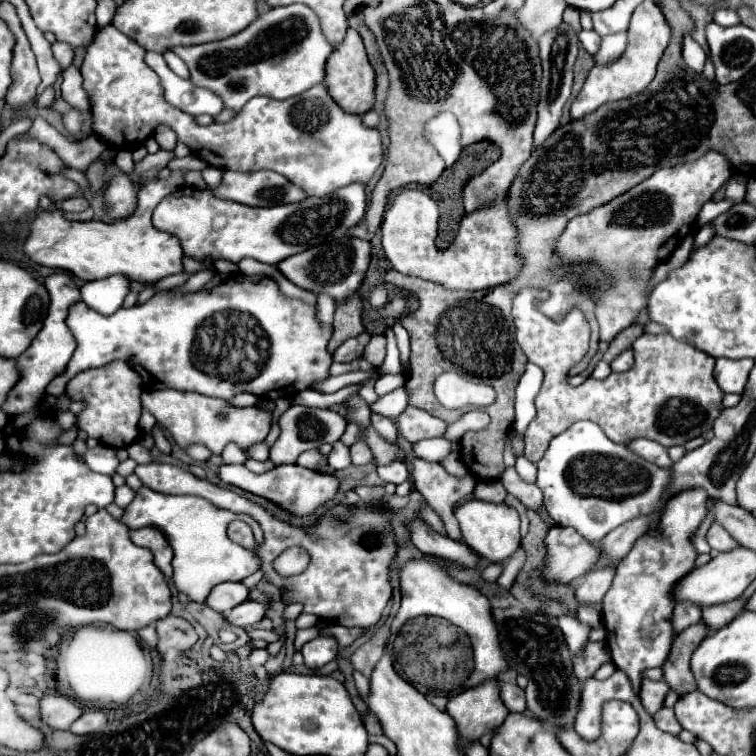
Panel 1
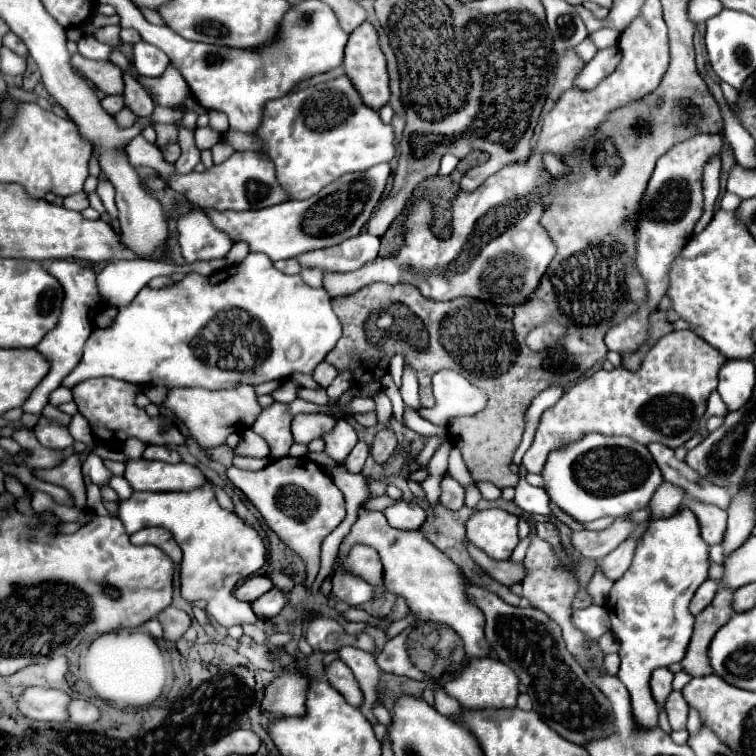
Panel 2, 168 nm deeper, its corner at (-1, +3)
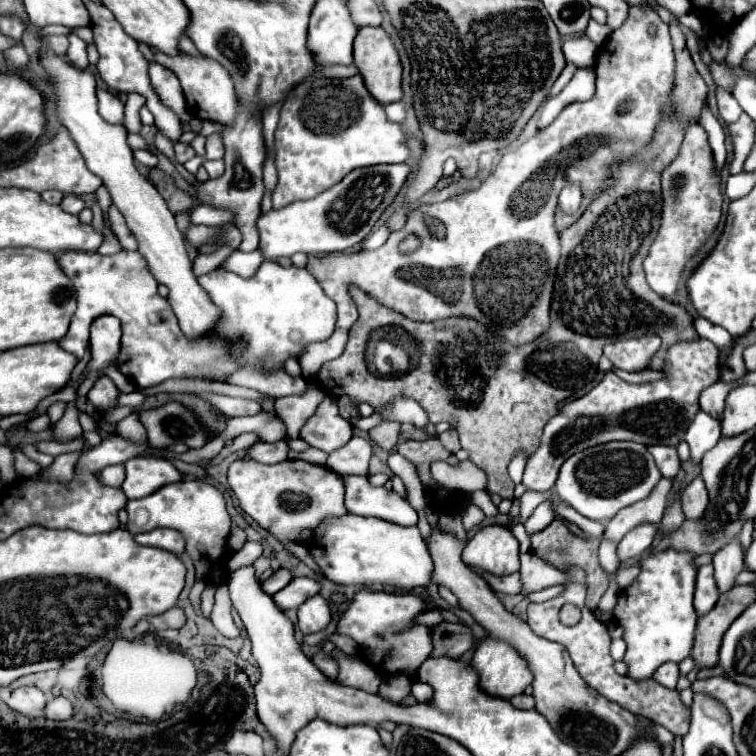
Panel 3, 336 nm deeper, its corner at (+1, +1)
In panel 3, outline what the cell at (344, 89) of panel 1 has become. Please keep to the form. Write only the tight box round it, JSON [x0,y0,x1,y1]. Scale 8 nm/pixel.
[354,28,402,104]

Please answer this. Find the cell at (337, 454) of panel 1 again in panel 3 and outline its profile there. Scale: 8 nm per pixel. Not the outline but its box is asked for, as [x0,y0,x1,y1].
[300,396,352,454]

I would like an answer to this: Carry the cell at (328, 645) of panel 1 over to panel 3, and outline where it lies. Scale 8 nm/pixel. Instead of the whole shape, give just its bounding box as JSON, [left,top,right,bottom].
[298,594,330,634]

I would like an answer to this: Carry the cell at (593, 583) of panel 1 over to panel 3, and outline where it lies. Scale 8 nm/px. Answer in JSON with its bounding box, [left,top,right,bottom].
[618,524,656,562]

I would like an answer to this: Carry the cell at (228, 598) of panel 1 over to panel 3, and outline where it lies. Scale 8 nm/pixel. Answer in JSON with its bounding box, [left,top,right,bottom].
[262,568,292,596]

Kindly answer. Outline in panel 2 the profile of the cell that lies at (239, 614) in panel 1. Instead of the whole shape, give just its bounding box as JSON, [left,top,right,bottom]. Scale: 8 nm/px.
[252,588,288,618]

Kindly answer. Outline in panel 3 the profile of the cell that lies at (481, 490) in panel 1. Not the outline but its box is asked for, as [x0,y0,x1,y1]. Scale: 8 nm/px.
[528,566,690,736]

